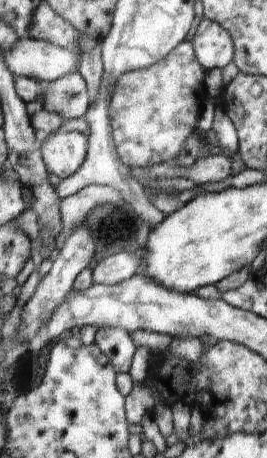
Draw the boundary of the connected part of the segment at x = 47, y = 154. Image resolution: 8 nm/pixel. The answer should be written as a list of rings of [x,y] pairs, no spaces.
[[[58,130],[42,139],[41,152],[45,168],[64,178],[74,175],[86,159],[88,138],[80,132]]]

